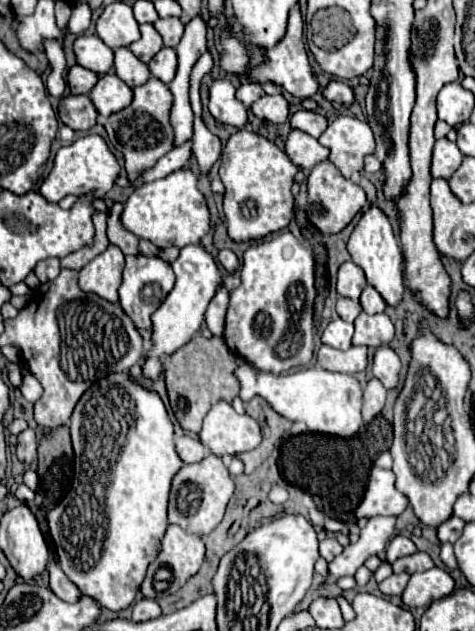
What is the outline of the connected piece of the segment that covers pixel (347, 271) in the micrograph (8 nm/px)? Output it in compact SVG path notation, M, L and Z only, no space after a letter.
M346 261L346 263L340 265L340 269L338 269L338 285L336 285L340 295L350 297L350 299L356 301L366 285L368 285L366 275L356 263Z

